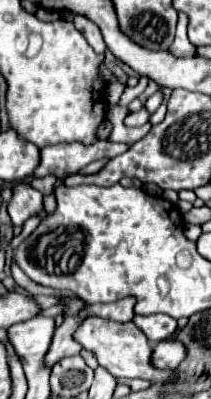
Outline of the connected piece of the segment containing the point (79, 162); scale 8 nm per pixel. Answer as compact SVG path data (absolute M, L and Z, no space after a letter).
M99 140L91 146L83 144L57 144L57 146L45 146L41 148L41 164L35 170L35 176L47 176L53 174L59 180L65 180L65 176L79 174L87 164L114 154L114 158L124 153L129 148L124 143L107 142Z

